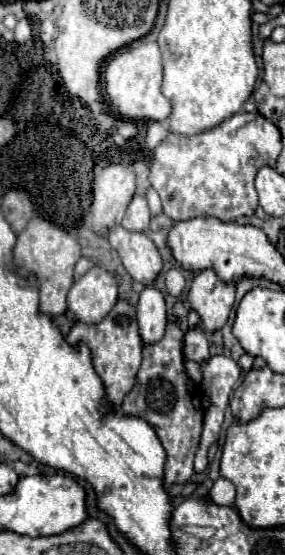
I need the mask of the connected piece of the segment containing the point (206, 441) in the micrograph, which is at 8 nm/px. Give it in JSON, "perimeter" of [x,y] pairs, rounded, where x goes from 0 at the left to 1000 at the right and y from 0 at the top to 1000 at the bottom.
{"perimeter":[[[744,641],[730,652],[709,652],[709,699],[737,714],[737,735],[716,750],[716,778],[709,796],[681,825],[681,850],[716,850],[730,840],[723,814],[744,796],[765,793],[772,764],[786,757],[786,739],[800,732],[814,695],[842,685],[842,659],[828,649],[800,641]]]}

